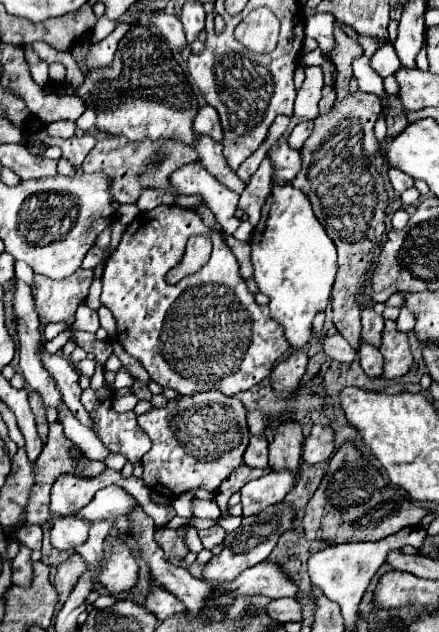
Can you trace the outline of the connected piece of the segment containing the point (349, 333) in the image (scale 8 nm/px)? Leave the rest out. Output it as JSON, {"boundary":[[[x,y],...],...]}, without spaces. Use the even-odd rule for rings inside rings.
{"boundary":[[[339,26],[333,28],[335,48],[331,60],[337,68],[335,74],[335,104],[333,108],[315,120],[313,134],[305,140],[301,148],[301,170],[291,180],[291,186],[305,192],[313,204],[317,220],[327,230],[329,238],[337,246],[339,272],[331,290],[333,324],[337,332],[359,350],[361,344],[361,298],[365,290],[367,272],[381,246],[381,236],[385,232],[385,208],[387,192],[381,176],[383,152],[379,152],[379,140],[373,134],[373,126],[381,114],[381,100],[375,94],[365,94],[361,90],[349,92],[349,82],[353,78],[351,62],[363,56],[363,48],[355,38],[347,36]]]}

